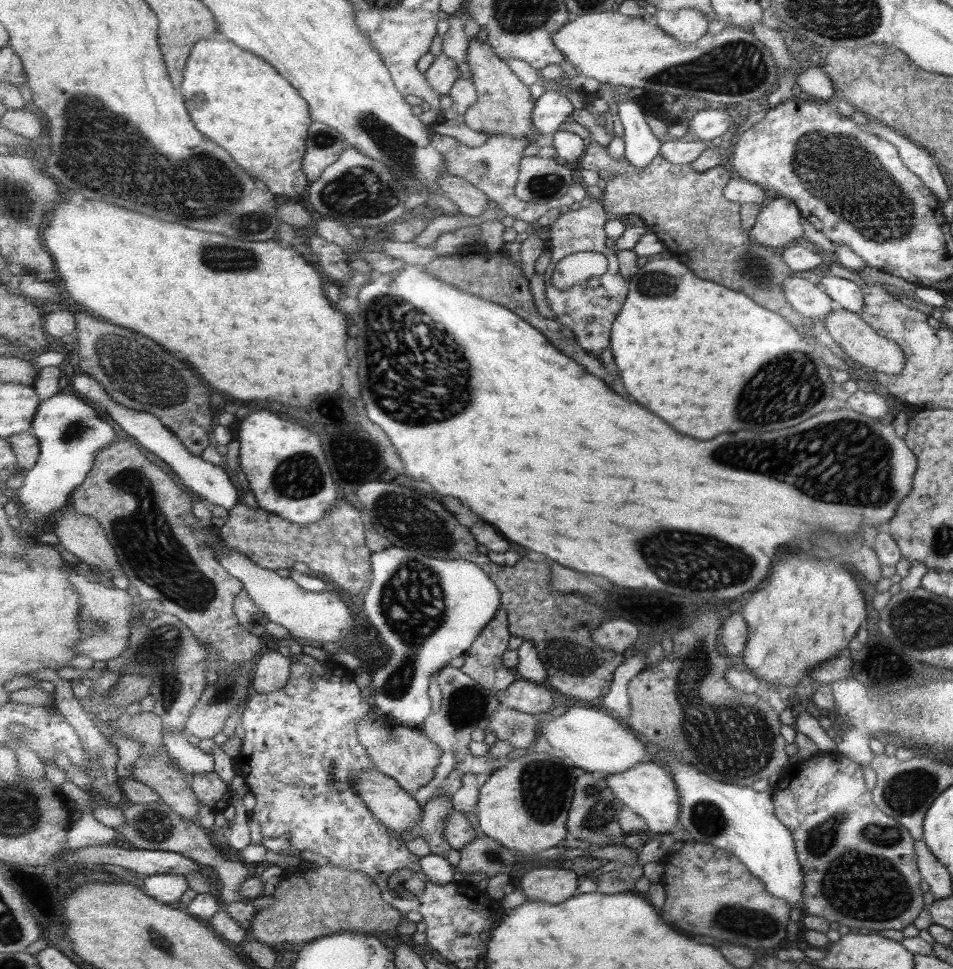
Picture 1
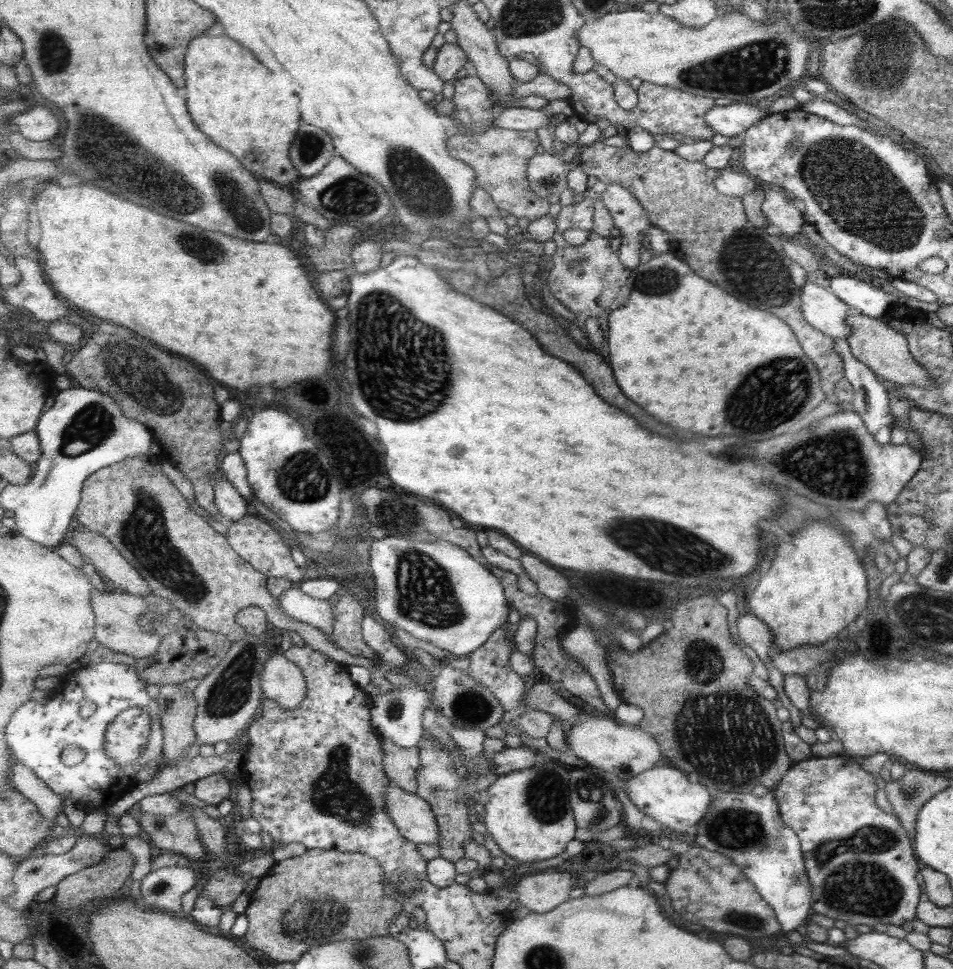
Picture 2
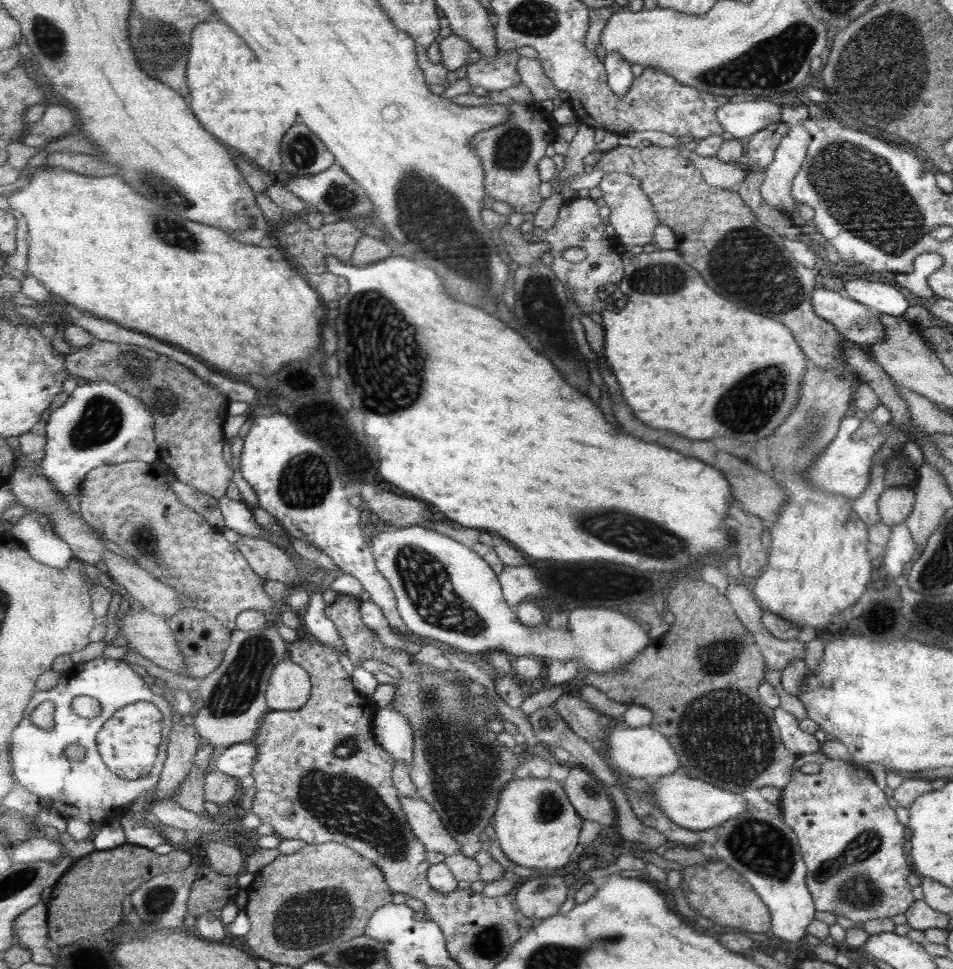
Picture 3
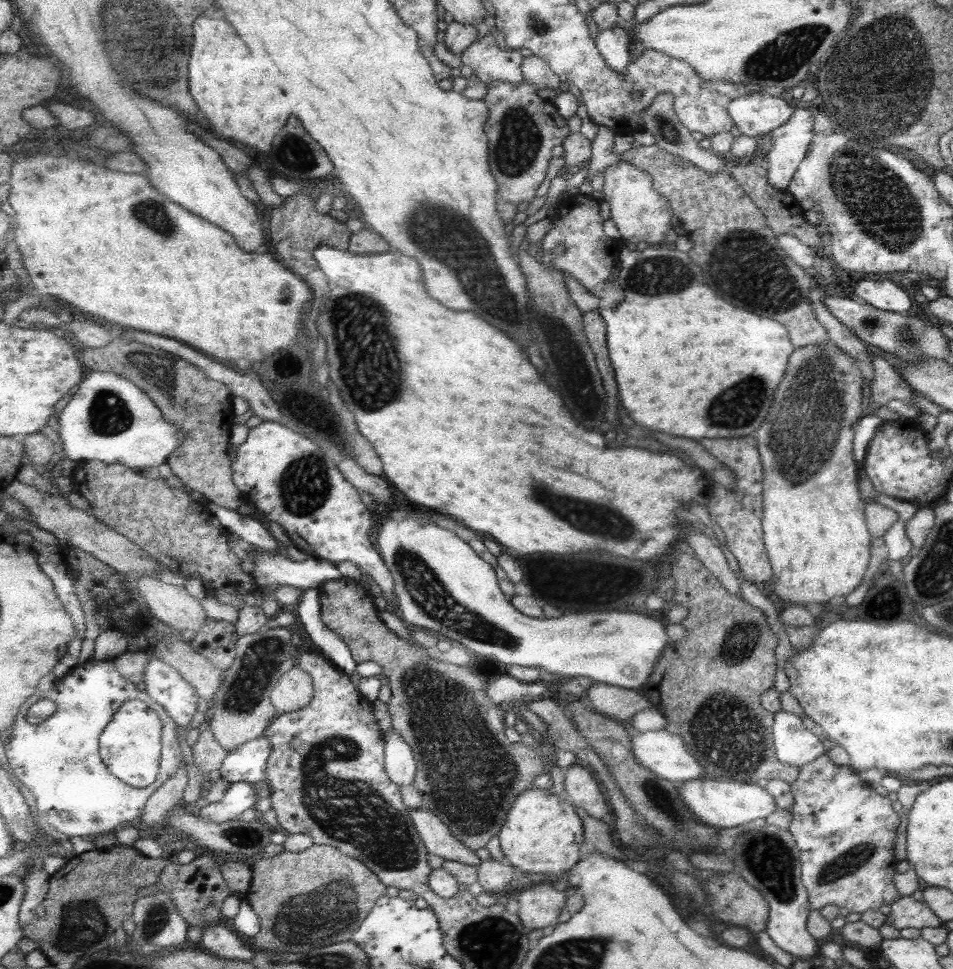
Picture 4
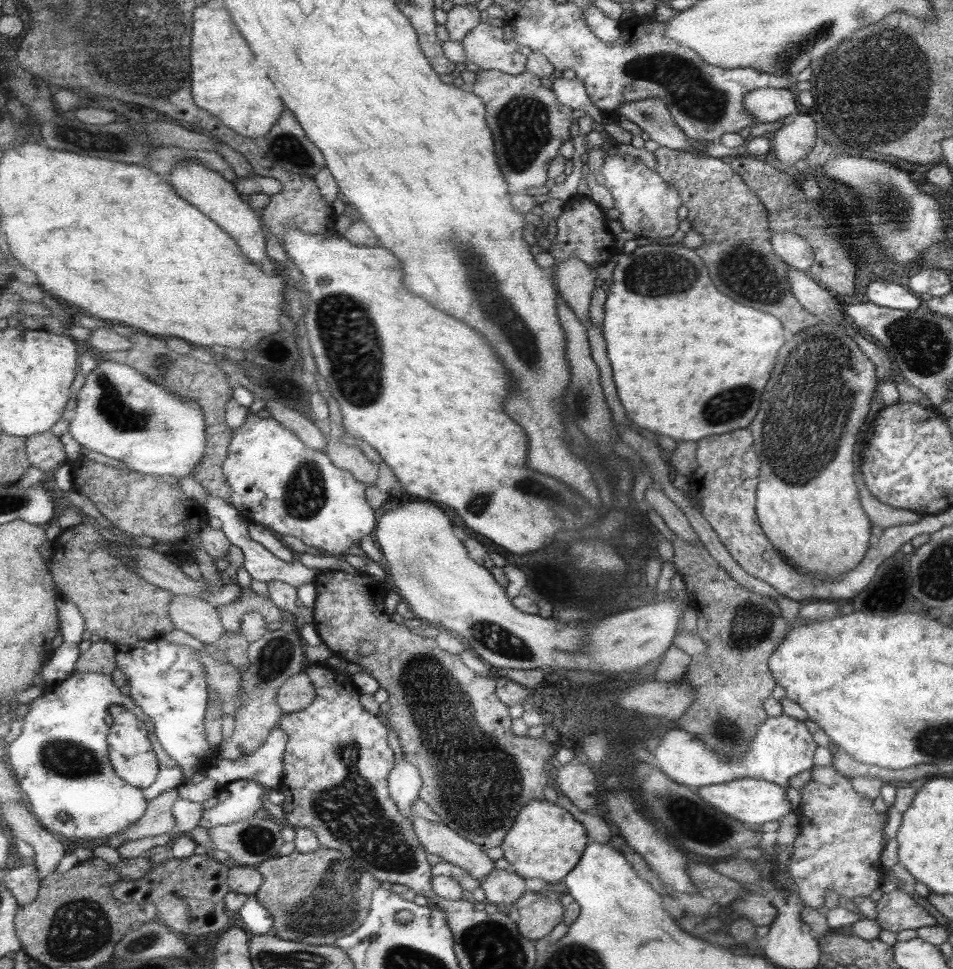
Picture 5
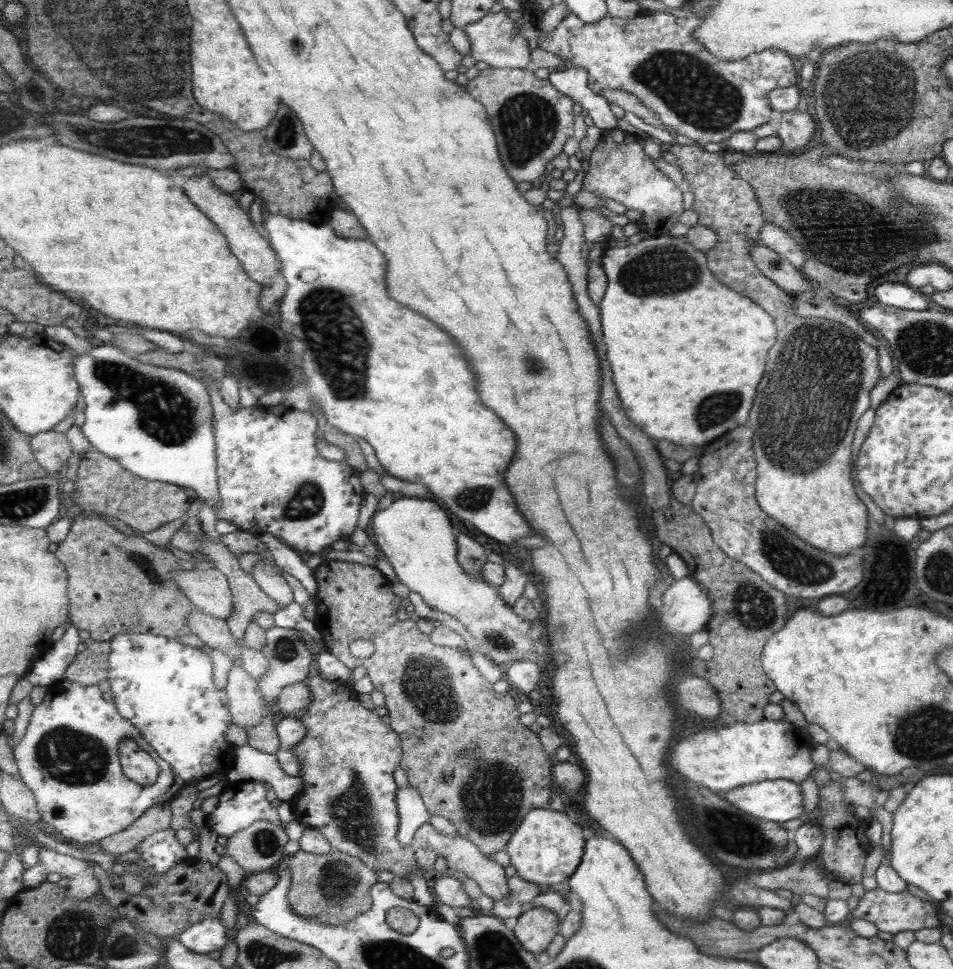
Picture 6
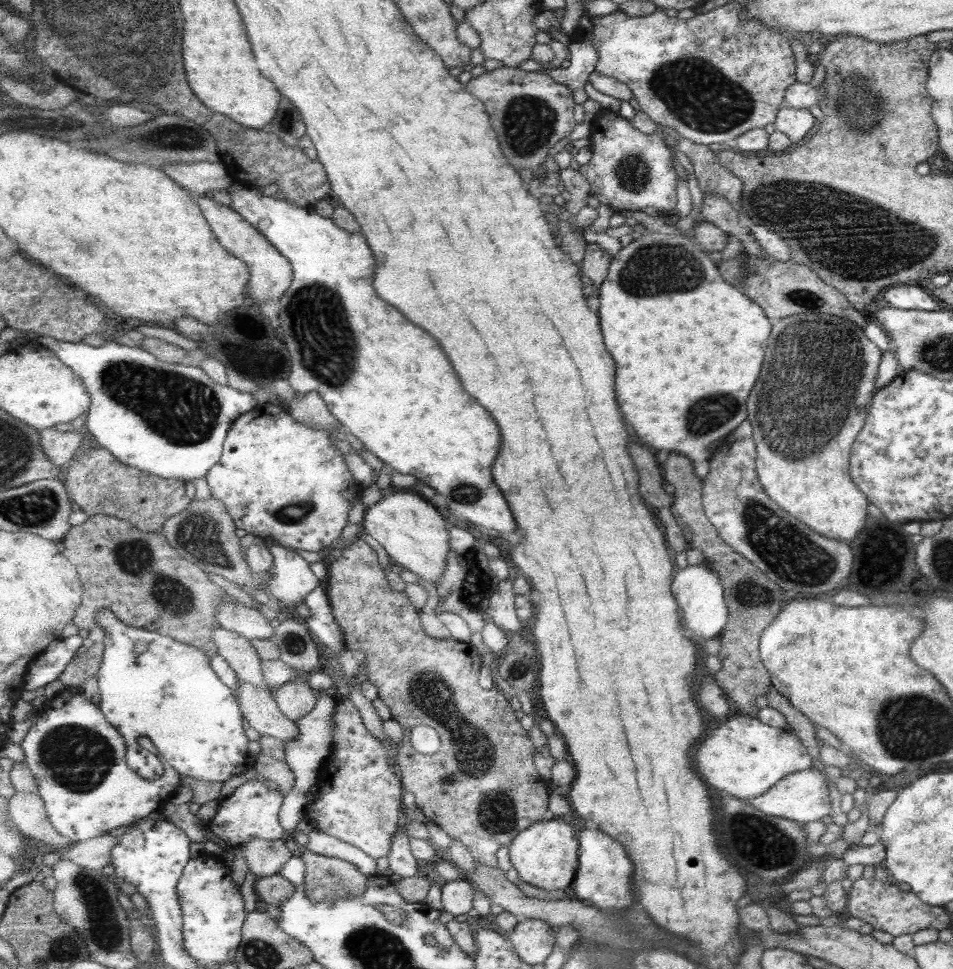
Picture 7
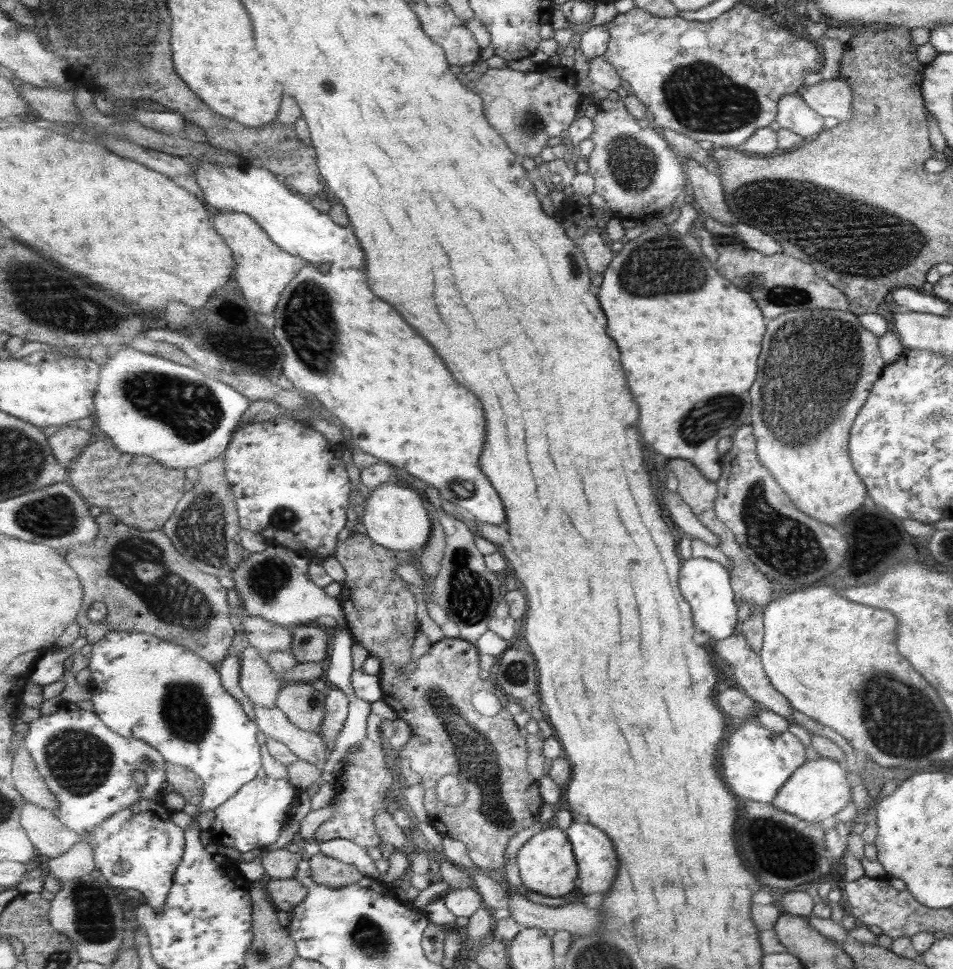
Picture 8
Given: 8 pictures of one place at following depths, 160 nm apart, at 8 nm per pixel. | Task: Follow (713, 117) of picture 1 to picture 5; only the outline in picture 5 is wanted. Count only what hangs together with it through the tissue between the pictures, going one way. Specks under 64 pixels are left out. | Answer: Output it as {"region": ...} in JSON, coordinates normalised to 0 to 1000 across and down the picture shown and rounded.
{"region":[[[794,92],[781,101],[786,119],[793,122],[793,128],[811,126],[836,118],[830,92]]]}

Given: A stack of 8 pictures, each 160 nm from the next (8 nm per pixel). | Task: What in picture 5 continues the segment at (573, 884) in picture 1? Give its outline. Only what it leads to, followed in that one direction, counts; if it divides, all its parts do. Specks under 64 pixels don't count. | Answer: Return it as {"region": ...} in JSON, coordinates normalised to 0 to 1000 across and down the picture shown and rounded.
{"region":[[[565,927],[545,939],[544,959],[555,970],[568,970],[592,950],[592,938],[586,928]]]}

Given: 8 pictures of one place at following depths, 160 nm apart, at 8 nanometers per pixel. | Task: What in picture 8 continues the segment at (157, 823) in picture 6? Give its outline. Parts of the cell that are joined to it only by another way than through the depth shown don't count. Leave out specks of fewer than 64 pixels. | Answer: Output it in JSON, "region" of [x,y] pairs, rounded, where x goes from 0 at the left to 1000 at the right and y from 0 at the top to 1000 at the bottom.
{"region":[[[87,866],[70,880],[52,886],[50,895],[54,900],[52,903],[63,911],[85,906],[102,897],[100,878],[97,871]]]}

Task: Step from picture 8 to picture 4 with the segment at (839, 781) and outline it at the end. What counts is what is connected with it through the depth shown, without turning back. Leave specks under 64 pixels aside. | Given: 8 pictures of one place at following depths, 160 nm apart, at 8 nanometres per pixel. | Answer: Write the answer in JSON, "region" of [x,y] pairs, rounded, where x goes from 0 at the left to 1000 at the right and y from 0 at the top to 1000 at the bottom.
{"region":[[[731,805],[731,807],[719,807],[719,809],[715,809],[712,817],[717,821],[718,829],[732,846],[744,850],[744,852],[757,852],[757,854],[767,854],[775,852],[775,850],[788,851],[799,848],[815,834],[809,820],[805,818],[800,808]]]}

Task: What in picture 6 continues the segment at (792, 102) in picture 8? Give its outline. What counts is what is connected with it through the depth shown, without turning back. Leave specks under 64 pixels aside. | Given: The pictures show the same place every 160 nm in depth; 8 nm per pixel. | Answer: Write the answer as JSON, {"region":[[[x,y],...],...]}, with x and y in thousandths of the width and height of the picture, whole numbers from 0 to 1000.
{"region":[[[835,114],[817,116],[820,124],[815,134],[815,142],[820,146],[820,155],[824,158],[836,158],[845,151],[855,132],[855,127],[849,118]]]}

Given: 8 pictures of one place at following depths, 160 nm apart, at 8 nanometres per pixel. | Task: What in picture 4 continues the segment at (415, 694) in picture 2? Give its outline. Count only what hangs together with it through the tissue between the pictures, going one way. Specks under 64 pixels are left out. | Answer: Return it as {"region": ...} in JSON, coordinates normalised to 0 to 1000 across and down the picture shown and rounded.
{"region":[[[413,751],[404,757],[404,782],[407,800],[421,813],[433,810],[437,806],[439,788],[429,767]]]}

